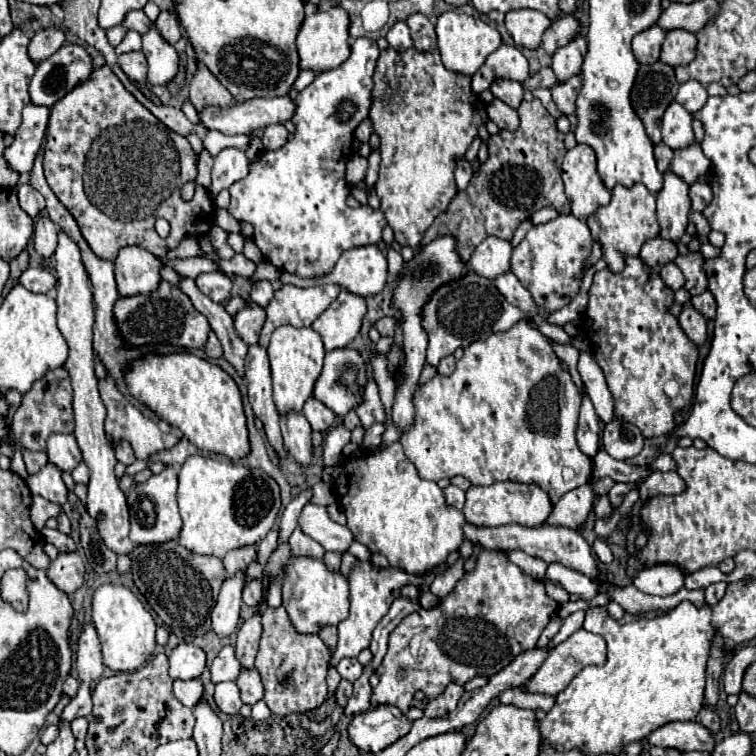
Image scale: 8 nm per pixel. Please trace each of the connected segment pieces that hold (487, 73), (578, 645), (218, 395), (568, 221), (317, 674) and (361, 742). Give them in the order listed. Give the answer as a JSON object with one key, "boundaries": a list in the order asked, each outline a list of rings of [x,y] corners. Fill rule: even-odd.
{"boundaries":[[[[501,44],[493,54],[489,54],[485,64],[473,74],[473,90],[483,92],[495,80],[503,78],[515,82],[525,82],[529,78],[527,58],[515,46],[507,44]]],[[[583,628],[573,632],[565,642],[561,642],[559,646],[555,646],[547,660],[541,664],[541,668],[537,670],[537,674],[525,684],[525,688],[529,692],[537,692],[537,694],[547,694],[547,696],[557,696],[559,692],[563,692],[567,688],[567,684],[573,680],[573,676],[577,672],[581,672],[585,666],[591,666],[591,664],[605,664],[607,660],[607,646],[605,646],[605,640],[597,634],[591,634],[591,632],[585,632]]],[[[195,354],[145,356],[129,368],[127,390],[171,426],[179,428],[185,438],[199,450],[223,454],[231,460],[241,460],[251,454],[249,430],[243,412],[241,392],[235,380],[217,364],[211,364]]],[[[559,214],[557,218],[533,226],[521,244],[513,250],[511,272],[521,280],[521,284],[531,292],[535,304],[545,310],[561,310],[569,304],[581,288],[581,270],[585,258],[591,254],[591,234],[585,220],[573,214]]],[[[285,608],[263,612],[263,636],[259,644],[259,652],[255,658],[255,666],[261,674],[265,696],[269,710],[277,716],[287,716],[291,712],[307,712],[323,704],[327,698],[327,666],[329,666],[329,650],[321,642],[319,636],[297,636],[289,624],[289,616]]],[[[391,704],[369,708],[367,712],[355,714],[347,732],[349,740],[361,752],[381,752],[411,730],[411,722],[405,714]]]]}

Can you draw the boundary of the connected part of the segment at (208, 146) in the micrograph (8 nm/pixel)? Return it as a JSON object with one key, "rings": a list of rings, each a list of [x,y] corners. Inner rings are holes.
{"rings":[[[209,130],[207,136],[203,138],[203,148],[215,158],[221,150],[225,148],[239,148],[239,150],[245,150],[249,144],[247,136],[227,136],[227,134],[221,134],[217,130]]]}

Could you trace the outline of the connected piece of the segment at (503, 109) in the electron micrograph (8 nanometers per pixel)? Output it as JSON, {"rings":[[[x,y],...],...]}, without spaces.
{"rings":[[[493,100],[491,104],[487,104],[487,114],[489,118],[501,128],[501,130],[509,130],[509,132],[515,132],[519,128],[519,116],[517,116],[517,110],[509,108],[505,102],[501,100]]]}

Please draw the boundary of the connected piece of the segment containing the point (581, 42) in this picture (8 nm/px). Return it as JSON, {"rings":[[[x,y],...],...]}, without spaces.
{"rings":[[[577,34],[567,46],[559,48],[553,54],[551,68],[557,72],[557,80],[569,80],[569,76],[575,76],[581,72],[581,64],[587,52],[587,38],[583,34]]]}

